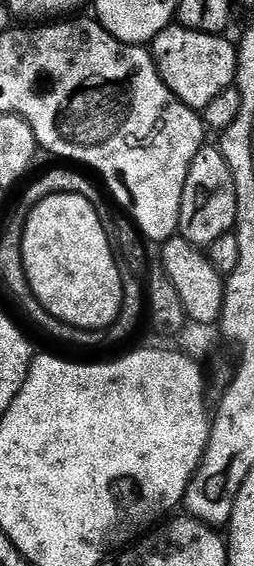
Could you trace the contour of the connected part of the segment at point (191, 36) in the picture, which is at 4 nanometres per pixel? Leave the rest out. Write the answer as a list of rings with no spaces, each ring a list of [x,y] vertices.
[[[172,27],[161,31],[161,35],[150,42],[149,52],[155,59],[161,79],[193,110],[202,111],[221,95],[221,91],[234,86],[237,49],[225,38],[214,33],[199,33],[195,29]]]

